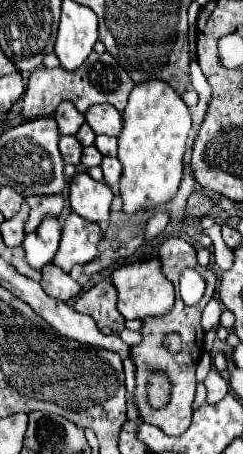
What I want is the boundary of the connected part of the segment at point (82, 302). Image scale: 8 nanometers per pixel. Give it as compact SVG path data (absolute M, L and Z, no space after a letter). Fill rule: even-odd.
M103 279L89 291L81 293L73 307L79 313L91 315L105 335L121 333L125 329L125 317L121 317L117 309L117 293L111 279Z

